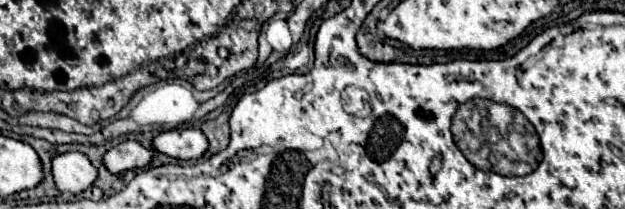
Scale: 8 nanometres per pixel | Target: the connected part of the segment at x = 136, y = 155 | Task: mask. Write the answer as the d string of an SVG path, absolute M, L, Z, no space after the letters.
M124 141L116 147L112 147L104 155L104 163L110 173L124 173L128 169L140 169L140 167L150 165L152 157L154 157L154 151L146 149L142 143Z

